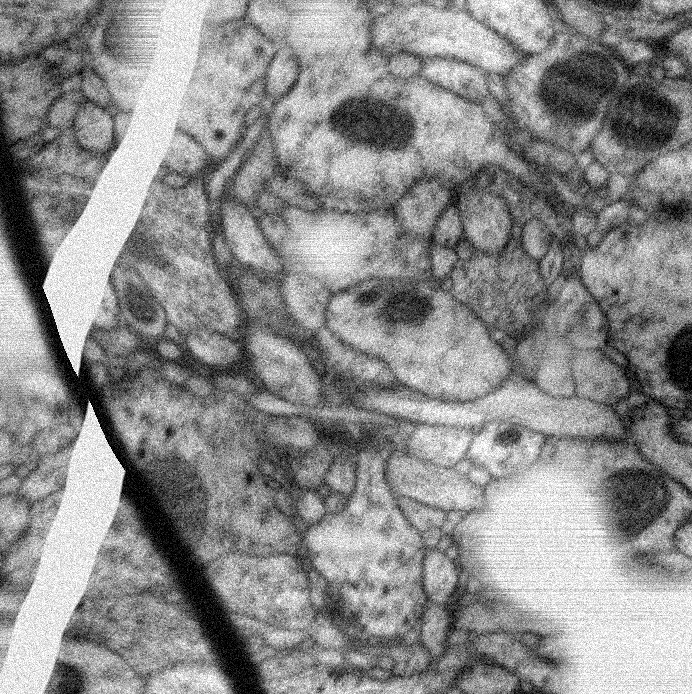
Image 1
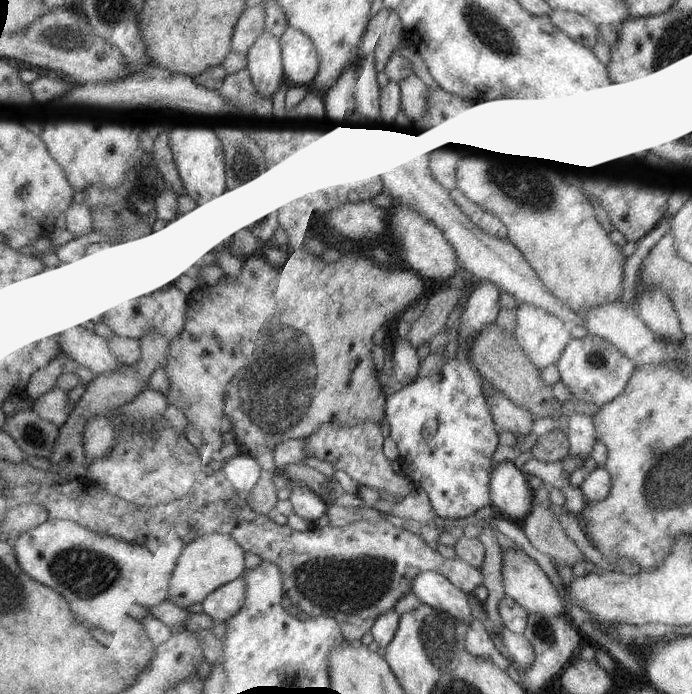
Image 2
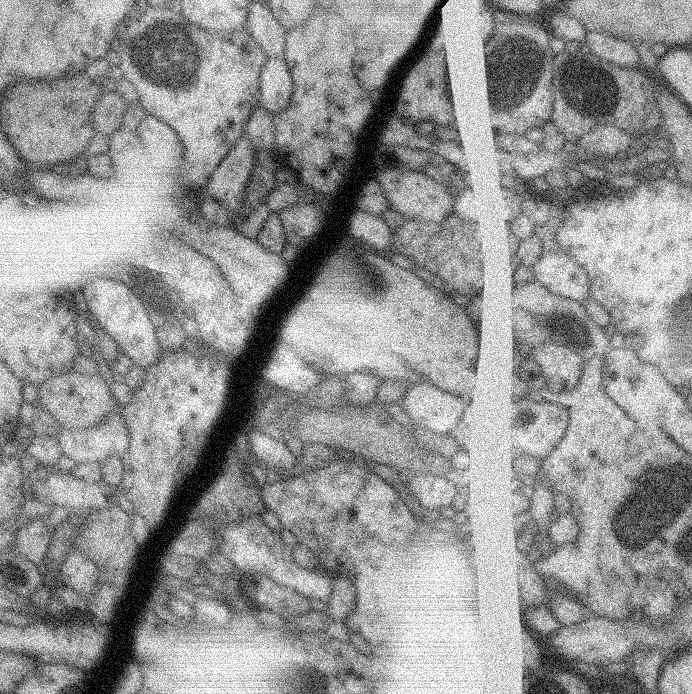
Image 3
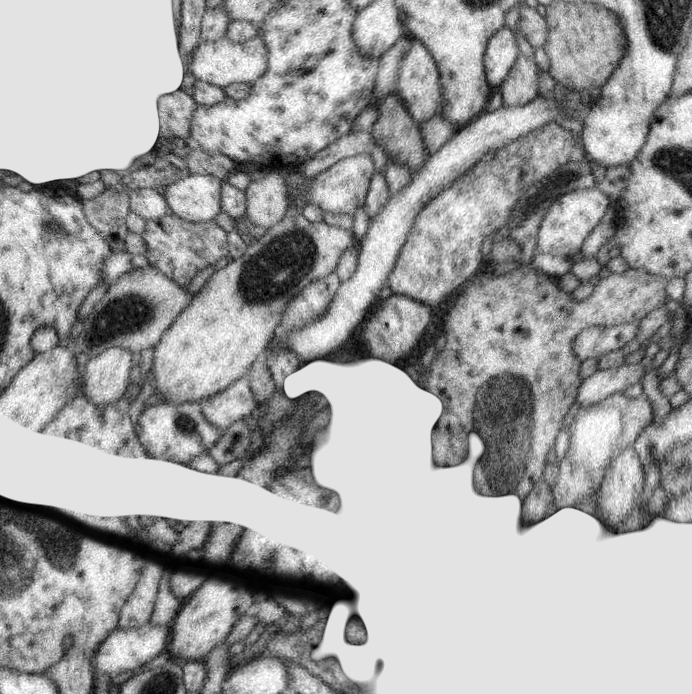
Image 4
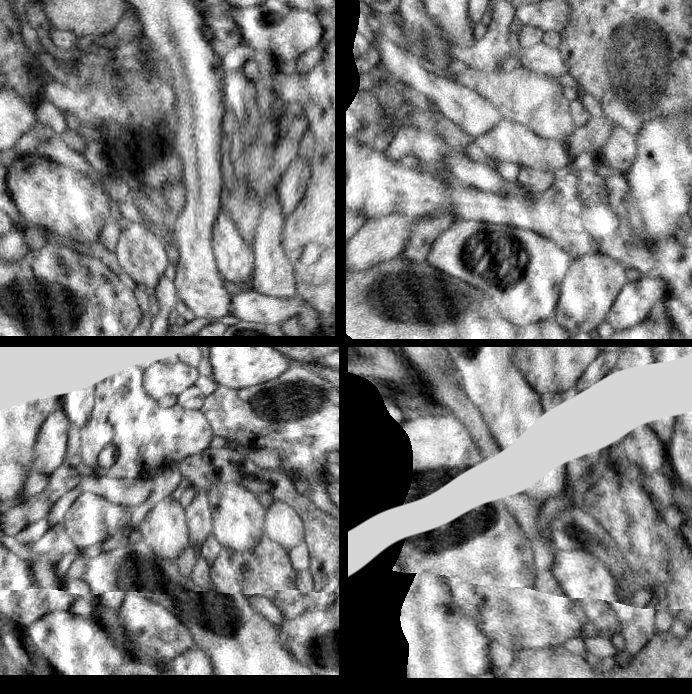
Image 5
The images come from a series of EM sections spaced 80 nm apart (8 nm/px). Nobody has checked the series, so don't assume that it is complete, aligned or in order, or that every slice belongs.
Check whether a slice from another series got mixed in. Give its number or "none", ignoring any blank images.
none

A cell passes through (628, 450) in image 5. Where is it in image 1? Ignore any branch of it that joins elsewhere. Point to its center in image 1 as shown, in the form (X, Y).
(97, 128)

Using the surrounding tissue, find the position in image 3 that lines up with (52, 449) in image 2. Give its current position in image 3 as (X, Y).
(34, 585)

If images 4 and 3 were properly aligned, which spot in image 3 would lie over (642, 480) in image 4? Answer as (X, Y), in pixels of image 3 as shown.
(63, 582)

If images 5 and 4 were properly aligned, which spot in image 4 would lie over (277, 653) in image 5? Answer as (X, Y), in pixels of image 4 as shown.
(199, 318)

